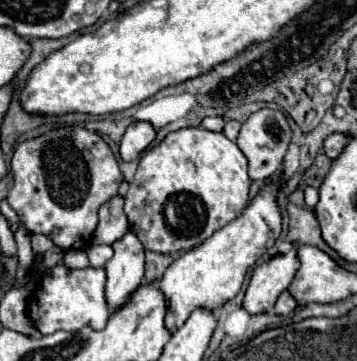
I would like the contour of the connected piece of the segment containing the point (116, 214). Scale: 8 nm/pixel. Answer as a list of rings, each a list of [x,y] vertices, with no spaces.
[[[117,194],[99,208],[99,224],[93,234],[93,244],[113,244],[127,232],[127,228],[123,196]]]

